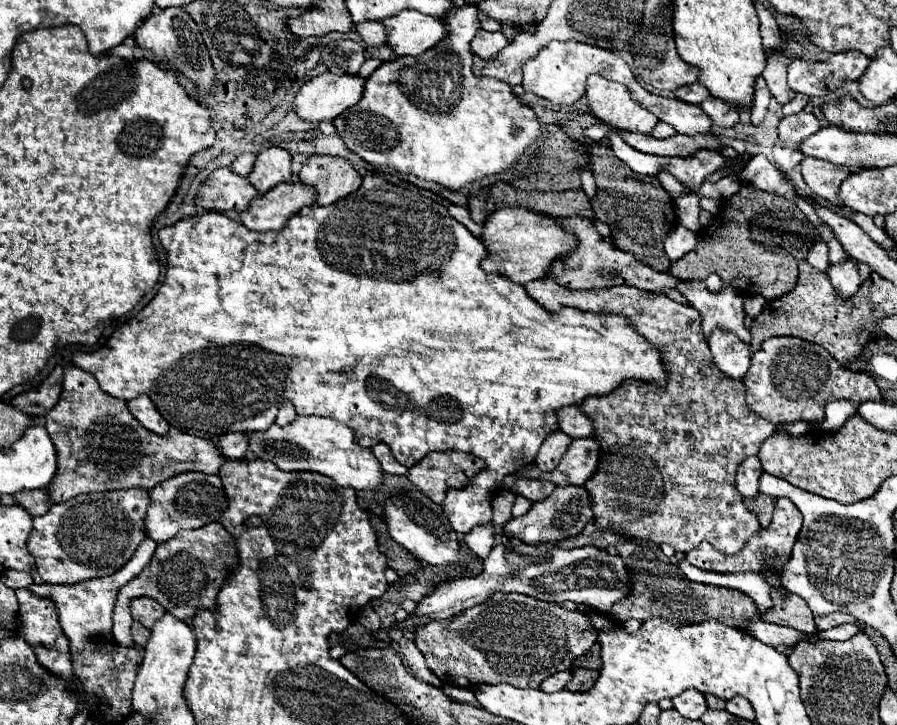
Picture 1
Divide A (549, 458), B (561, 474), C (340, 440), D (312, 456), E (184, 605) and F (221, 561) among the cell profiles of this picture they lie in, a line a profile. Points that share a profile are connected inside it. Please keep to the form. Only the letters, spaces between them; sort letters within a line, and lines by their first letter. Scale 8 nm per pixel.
A
B
C D
E F

